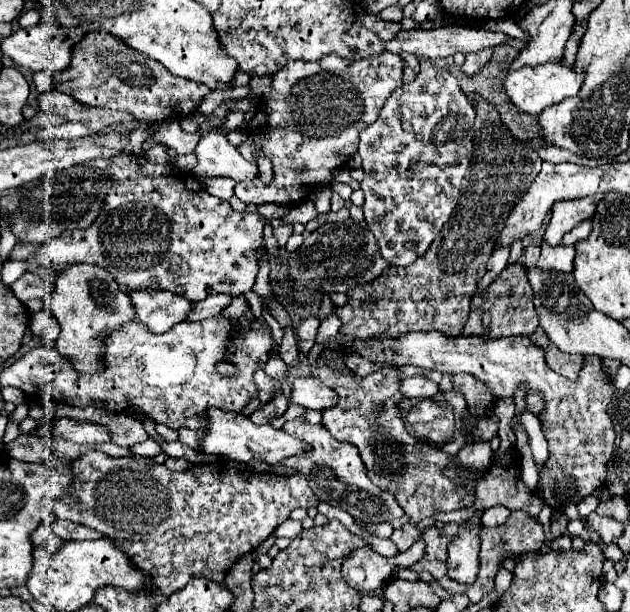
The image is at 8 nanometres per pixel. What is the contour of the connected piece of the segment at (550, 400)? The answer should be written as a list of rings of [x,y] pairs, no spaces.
[[[430,331],[430,333],[404,333],[396,339],[388,339],[388,337],[378,337],[378,339],[356,339],[352,353],[364,357],[366,361],[372,363],[386,363],[392,367],[406,367],[406,365],[416,365],[420,369],[432,369],[432,371],[440,371],[440,373],[472,373],[478,379],[482,379],[488,389],[492,391],[492,395],[496,399],[504,399],[504,397],[512,397],[516,391],[518,383],[528,383],[528,391],[540,391],[546,399],[546,409],[540,417],[542,421],[542,431],[548,439],[548,447],[550,447],[550,459],[546,463],[546,469],[540,473],[540,483],[538,483],[538,491],[540,495],[552,505],[556,507],[556,501],[560,503],[564,499],[564,487],[568,479],[574,479],[576,487],[578,487],[578,497],[588,497],[594,489],[602,487],[606,481],[606,463],[612,457],[614,451],[614,429],[612,423],[606,415],[606,405],[610,403],[612,395],[614,395],[614,385],[610,381],[610,377],[600,369],[600,359],[598,357],[586,357],[584,363],[584,373],[580,373],[578,381],[568,381],[566,377],[554,373],[546,359],[544,359],[544,351],[534,345],[530,341],[530,337],[500,337],[500,339],[484,339],[484,337],[448,337],[440,331]]]

